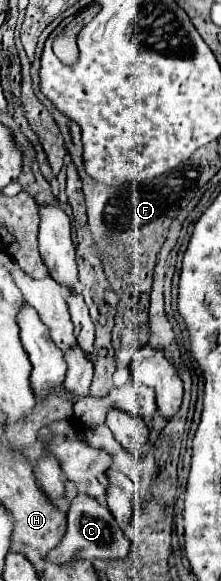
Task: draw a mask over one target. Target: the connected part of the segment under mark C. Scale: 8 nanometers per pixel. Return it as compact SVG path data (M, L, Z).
M79 493L69 511L67 511L67 533L61 541L61 545L49 553L51 561L59 563L69 563L69 559L103 559L103 561L115 561L115 559L125 559L129 555L129 539L125 537L123 529L111 515L111 511L89 497L87 493Z

